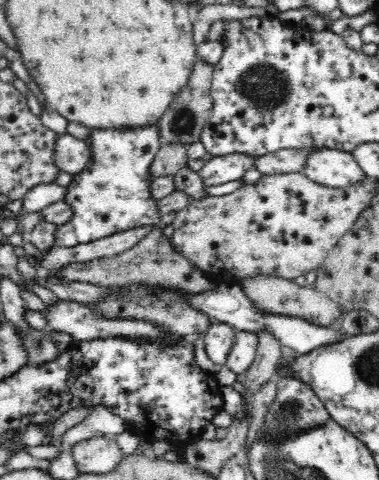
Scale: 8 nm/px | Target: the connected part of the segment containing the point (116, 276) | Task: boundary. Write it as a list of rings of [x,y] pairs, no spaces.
[[[156,227],[138,240],[138,243],[134,243],[134,247],[130,247],[122,253],[98,258],[88,263],[66,266],[66,269],[60,275],[54,277],[108,288],[111,285],[123,287],[123,285],[128,284],[146,284],[179,289],[188,294],[214,291],[219,285],[214,284],[202,269],[186,260],[182,254],[174,251],[169,238],[162,231],[163,229]]]

